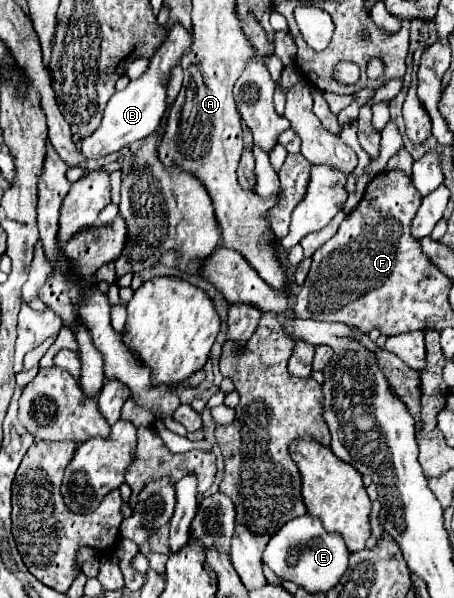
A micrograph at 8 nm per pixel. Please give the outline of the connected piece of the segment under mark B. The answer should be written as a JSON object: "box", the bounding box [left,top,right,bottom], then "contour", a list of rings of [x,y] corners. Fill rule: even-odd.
{"box":[81,24,193,158],"contour":[[[173,24],[165,36],[165,42],[157,48],[153,58],[147,64],[147,70],[139,80],[133,80],[123,92],[115,92],[111,102],[105,108],[101,126],[81,142],[81,154],[91,158],[101,158],[105,154],[121,150],[125,144],[133,144],[135,140],[141,140],[157,130],[161,124],[161,118],[167,110],[167,84],[171,78],[171,70],[181,64],[181,58],[189,52],[189,46],[193,46],[193,34],[191,30],[185,30],[181,24]]]}

